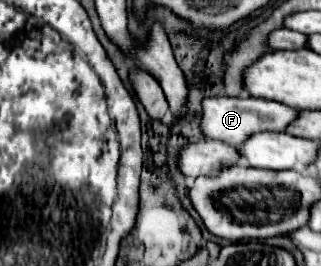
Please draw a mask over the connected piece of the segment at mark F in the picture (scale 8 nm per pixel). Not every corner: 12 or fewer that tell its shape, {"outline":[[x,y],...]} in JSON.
{"outline":[[252,96],[202,102],[208,138],[240,146],[286,132],[298,110]]}

